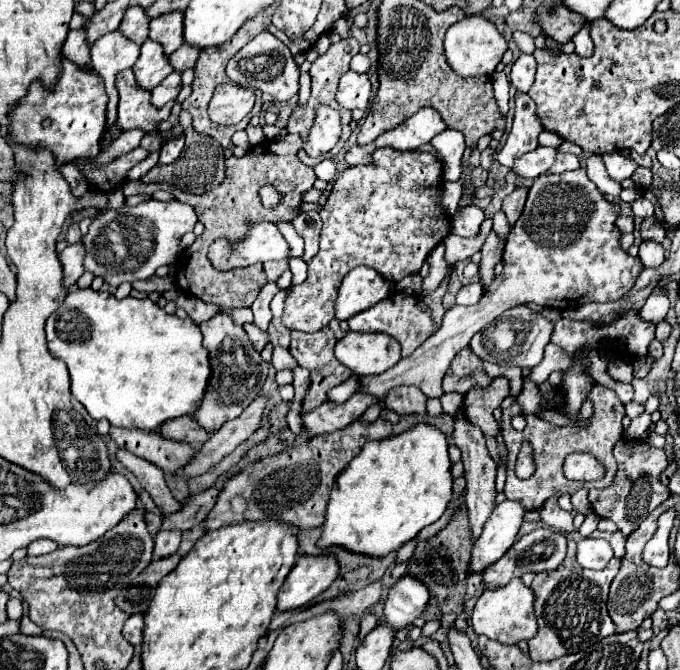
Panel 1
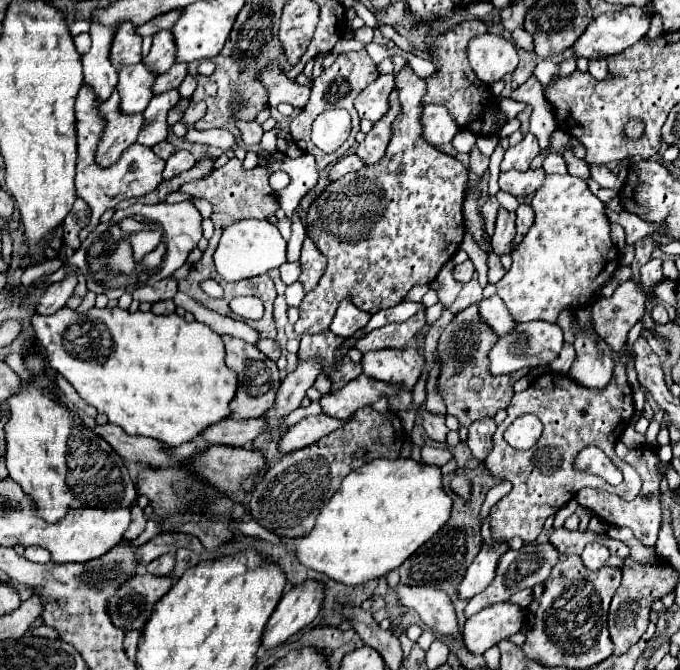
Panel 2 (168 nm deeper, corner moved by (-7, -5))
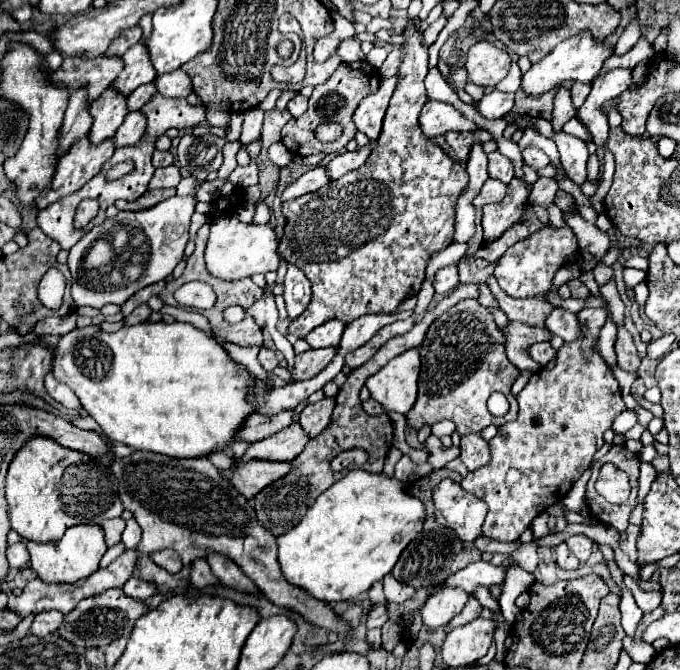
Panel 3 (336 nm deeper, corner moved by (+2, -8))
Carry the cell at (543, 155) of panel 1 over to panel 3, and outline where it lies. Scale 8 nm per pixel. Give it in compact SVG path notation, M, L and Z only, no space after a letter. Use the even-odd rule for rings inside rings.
M488 178L488 180L484 182L482 190L478 192L478 196L472 200L472 206L474 206L474 208L482 208L484 204L500 202L504 196L506 196L506 184Z

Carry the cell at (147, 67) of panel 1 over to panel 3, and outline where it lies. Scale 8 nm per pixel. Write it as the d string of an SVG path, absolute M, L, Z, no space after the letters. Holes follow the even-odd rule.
M108 88L98 100L90 104L90 116L94 120L88 134L90 142L100 144L102 140L112 138L126 114L126 96L120 96Z

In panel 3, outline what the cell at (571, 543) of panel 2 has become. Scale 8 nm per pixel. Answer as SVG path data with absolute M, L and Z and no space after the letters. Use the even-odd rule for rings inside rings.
M560 544L560 546L556 546L556 554L558 554L558 566L560 568L564 568L564 570L574 570L576 568L576 558L574 558L574 554L568 550L568 546L566 544Z

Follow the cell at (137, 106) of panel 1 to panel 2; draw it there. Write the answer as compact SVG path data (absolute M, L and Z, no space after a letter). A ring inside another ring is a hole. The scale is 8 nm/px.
M117 89L101 105L99 113L107 119L107 129L105 129L103 139L99 141L95 161L99 165L107 167L107 165L113 165L121 157L121 153L125 151L125 147L129 147L131 143L137 141L139 129L143 129L145 121L143 121L141 113L125 115L119 109L119 91Z

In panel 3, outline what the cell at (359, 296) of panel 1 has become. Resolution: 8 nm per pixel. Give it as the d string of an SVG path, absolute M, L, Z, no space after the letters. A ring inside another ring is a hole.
M330 320L330 322L314 328L314 330L305 337L305 340L310 344L310 348L338 346L342 332L344 332L344 324L342 324L340 320Z

